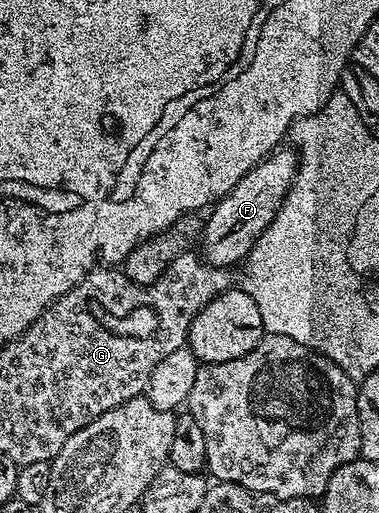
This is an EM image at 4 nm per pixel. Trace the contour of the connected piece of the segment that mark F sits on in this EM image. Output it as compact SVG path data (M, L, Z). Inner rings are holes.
M280 146L259 160L251 170L240 179L238 186L230 190L222 199L211 205L198 241L198 252L203 263L213 264L219 268L235 269L248 259L248 252L266 226L276 217L280 204L288 189L292 187L292 179L296 177L298 153L291 146Z

